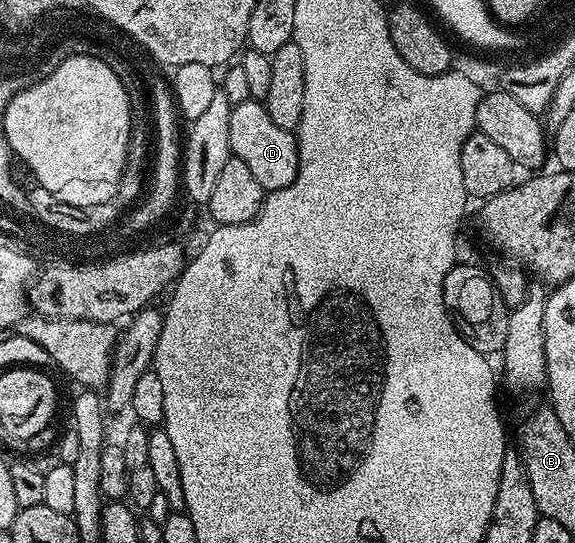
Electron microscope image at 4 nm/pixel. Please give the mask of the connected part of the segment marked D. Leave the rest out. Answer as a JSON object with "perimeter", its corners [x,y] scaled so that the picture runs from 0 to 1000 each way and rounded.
{"perimeter":[[[433,182],[421,192],[405,193],[398,278],[437,311],[438,324],[463,355],[492,350],[506,343],[506,335],[513,335],[513,320],[520,313],[517,252],[504,238],[478,232],[478,225],[471,225],[471,210],[464,210],[459,190]]]}

